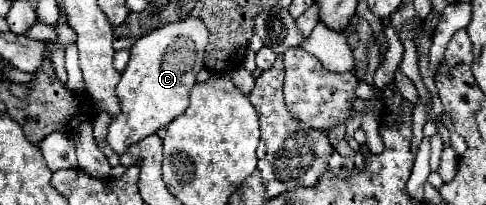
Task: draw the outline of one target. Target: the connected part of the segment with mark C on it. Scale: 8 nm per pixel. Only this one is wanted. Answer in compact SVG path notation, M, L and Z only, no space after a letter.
M189 17L187 21L167 23L133 45L131 59L117 85L121 111L113 115L107 135L107 143L117 155L161 127L167 127L189 107L189 91L195 85L195 75L203 69L207 39L209 31L203 21Z

